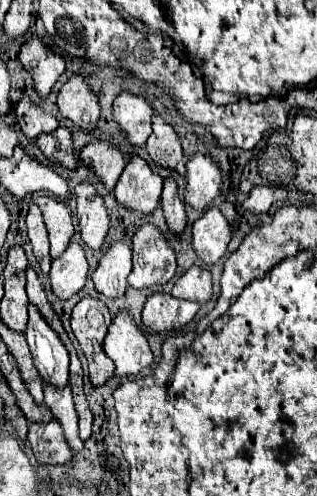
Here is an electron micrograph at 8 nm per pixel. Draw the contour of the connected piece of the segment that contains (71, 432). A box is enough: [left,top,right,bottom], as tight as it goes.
[45,383,83,451]

